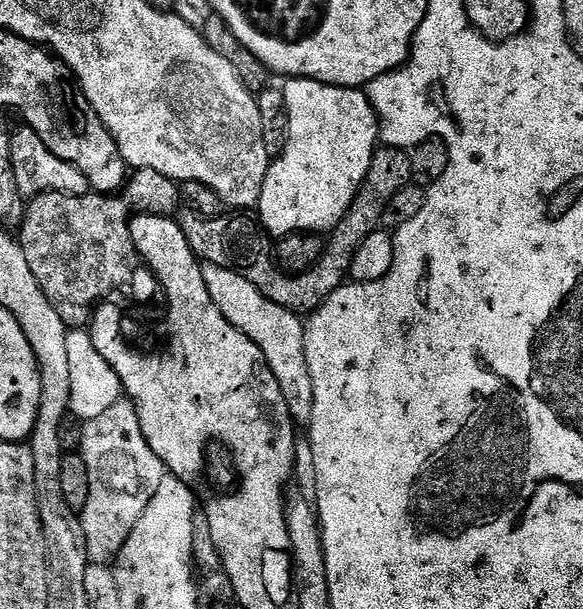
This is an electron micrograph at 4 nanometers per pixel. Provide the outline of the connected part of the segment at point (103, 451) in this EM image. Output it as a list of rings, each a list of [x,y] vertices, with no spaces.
[[[126,397],[109,405],[105,413],[86,420],[82,427],[78,450],[89,477],[89,497],[81,512],[83,537],[88,560],[95,565],[107,565],[119,556],[125,541],[129,541],[129,533],[133,533],[133,525],[141,521],[145,505],[153,501],[153,493],[157,493],[157,485],[165,477],[165,468],[153,449],[149,449],[135,407]]]

